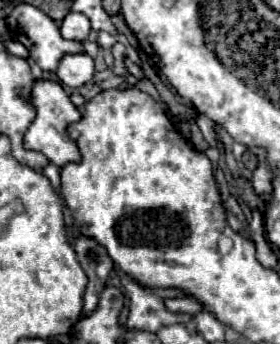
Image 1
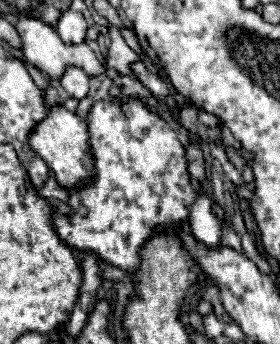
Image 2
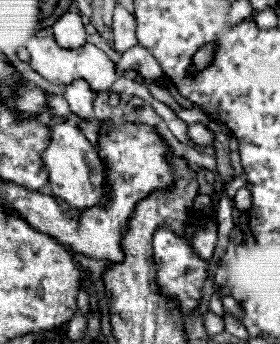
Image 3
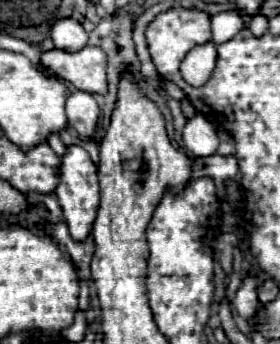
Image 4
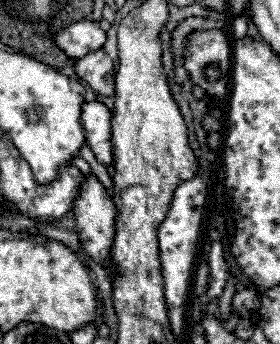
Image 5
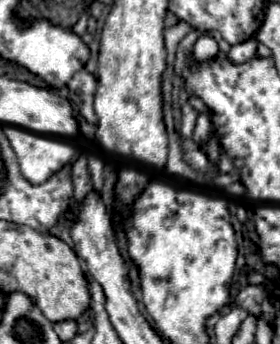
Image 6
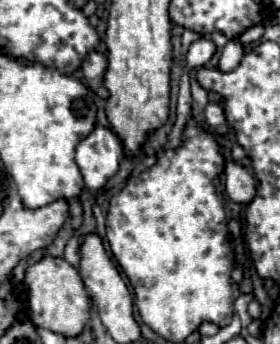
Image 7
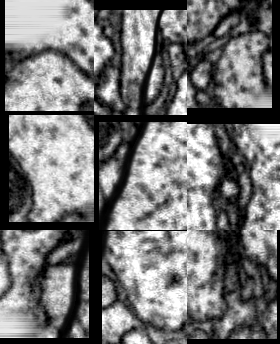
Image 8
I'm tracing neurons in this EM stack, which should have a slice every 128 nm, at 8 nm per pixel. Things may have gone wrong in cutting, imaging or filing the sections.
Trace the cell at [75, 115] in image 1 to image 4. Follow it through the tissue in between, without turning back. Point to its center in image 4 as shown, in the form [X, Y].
[79, 191]

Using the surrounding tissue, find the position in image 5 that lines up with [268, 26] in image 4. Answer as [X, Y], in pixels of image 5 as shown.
[251, 24]

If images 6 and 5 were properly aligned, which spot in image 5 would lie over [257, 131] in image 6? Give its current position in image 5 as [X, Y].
[244, 118]

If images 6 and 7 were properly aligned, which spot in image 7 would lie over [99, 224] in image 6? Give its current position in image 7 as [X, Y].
[97, 233]

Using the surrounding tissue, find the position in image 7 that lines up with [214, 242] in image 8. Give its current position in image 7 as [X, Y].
[223, 249]

